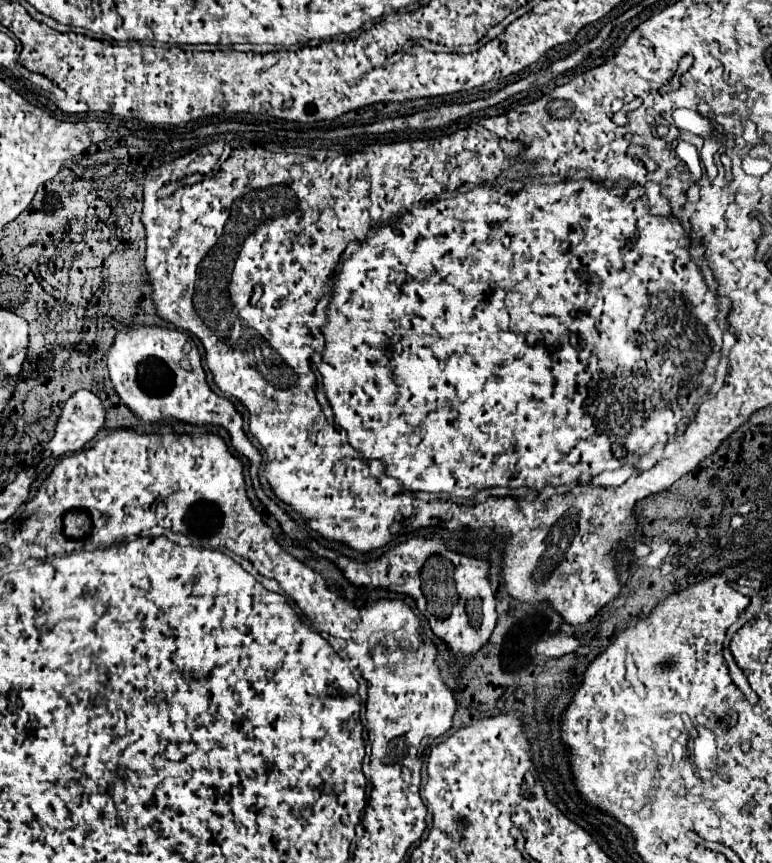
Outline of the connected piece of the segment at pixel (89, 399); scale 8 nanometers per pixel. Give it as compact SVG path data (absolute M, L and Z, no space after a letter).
M78 390L62 408L56 434L48 444L54 458L82 450L104 426L106 410L102 400L90 390Z

